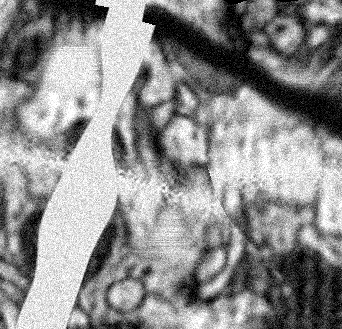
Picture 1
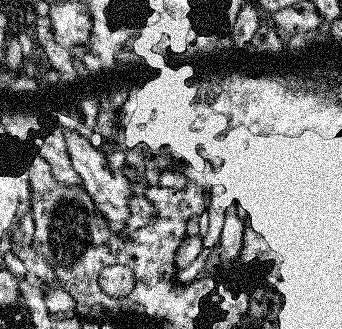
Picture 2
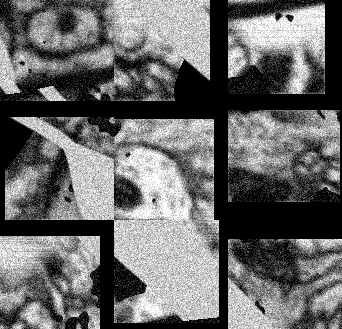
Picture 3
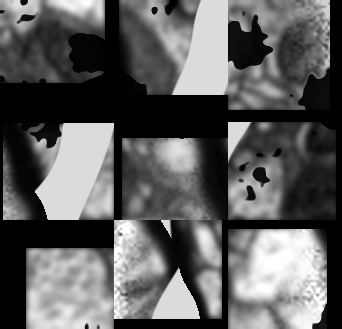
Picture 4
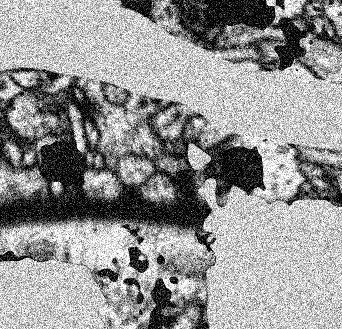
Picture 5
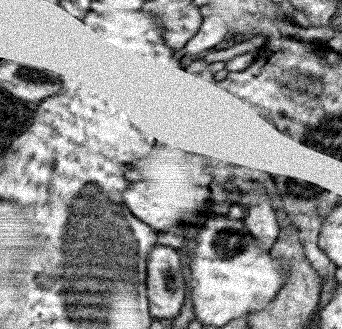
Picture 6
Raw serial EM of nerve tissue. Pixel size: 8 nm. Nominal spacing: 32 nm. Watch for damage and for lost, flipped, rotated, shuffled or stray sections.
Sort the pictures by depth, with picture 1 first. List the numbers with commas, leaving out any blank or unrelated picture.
1, 2, 4, 6, 5, 3

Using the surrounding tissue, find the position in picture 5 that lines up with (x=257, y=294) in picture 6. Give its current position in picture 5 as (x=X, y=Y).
(x=279, y=151)

